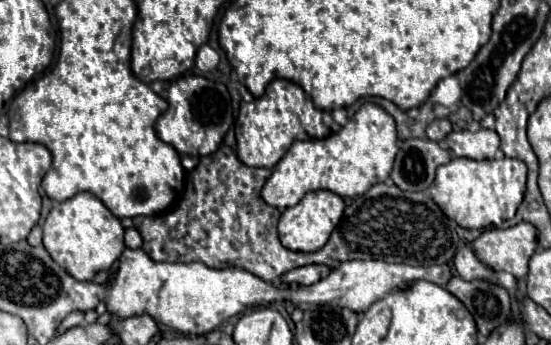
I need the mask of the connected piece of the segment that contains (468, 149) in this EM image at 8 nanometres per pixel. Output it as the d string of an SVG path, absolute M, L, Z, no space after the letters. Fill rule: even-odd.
M480 129L476 133L472 131L452 131L444 145L456 155L456 157L467 157L468 159L492 159L494 153L500 147L500 139L496 131Z

